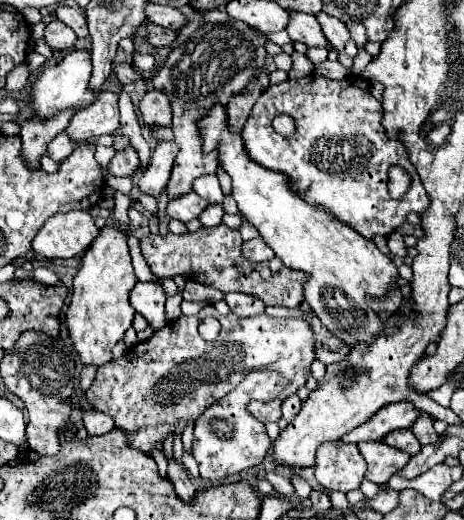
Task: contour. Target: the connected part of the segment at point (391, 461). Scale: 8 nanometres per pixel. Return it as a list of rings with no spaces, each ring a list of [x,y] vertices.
[[[360,442],[358,444],[360,454],[364,456],[364,460],[368,462],[368,470],[366,470],[366,478],[376,482],[376,484],[384,484],[390,480],[392,472],[404,468],[410,462],[410,454],[390,448],[386,442]]]

